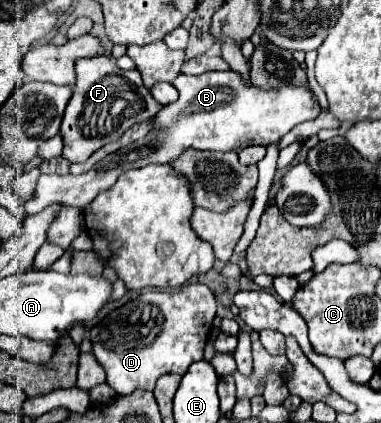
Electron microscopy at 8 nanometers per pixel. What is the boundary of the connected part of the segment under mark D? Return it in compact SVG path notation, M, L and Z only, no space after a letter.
M185 284L181 290L149 290L139 294L135 300L123 304L105 316L97 326L91 328L93 354L107 374L107 384L117 390L117 394L131 394L137 388L153 390L159 376L167 372L185 374L187 368L203 358L203 348L211 332L215 318L215 296L205 284Z

